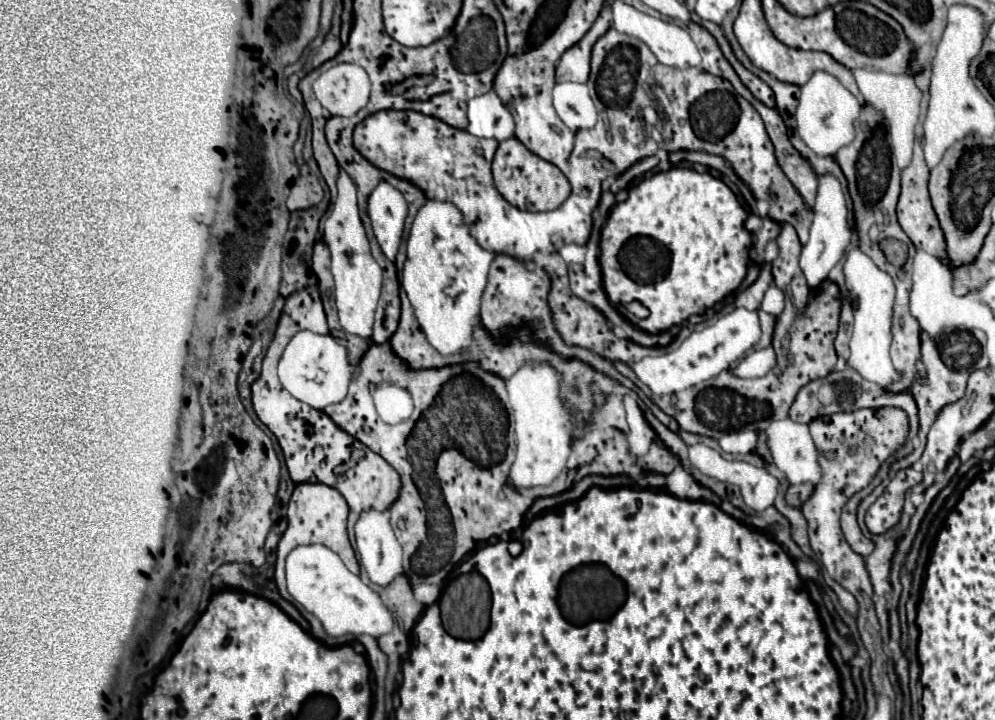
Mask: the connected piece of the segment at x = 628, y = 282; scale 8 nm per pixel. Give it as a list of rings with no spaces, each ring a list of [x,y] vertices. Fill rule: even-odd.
[[[674,167],[643,179],[638,187],[628,193],[626,201],[616,203],[602,229],[600,267],[608,299],[626,319],[648,333],[666,331],[680,325],[690,315],[704,313],[720,299],[736,291],[746,277],[750,259],[748,251],[752,245],[752,235],[744,227],[746,217],[748,213],[742,209],[732,189],[709,172],[699,173],[686,167]],[[630,301],[640,301],[644,307],[648,307],[650,317],[638,319],[632,313],[626,313],[624,305]]]

